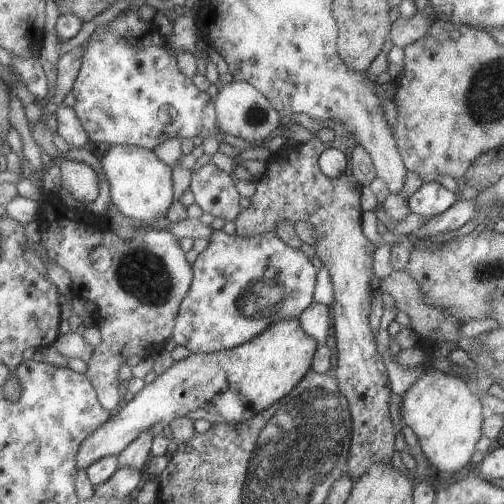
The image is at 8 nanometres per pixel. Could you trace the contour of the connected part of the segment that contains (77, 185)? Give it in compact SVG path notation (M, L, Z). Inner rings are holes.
M60 158L57 161L61 170L62 184L71 194L77 205L90 204L100 194L98 191L98 174L90 164Z

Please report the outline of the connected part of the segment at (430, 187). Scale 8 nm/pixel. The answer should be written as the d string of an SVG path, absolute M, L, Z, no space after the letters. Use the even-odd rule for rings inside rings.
M428 181L420 185L412 196L407 198L411 212L430 219L450 208L459 197L455 192L446 189L438 181Z

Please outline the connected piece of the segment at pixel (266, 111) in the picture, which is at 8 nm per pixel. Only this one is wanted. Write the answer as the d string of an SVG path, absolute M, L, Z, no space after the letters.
M233 81L220 86L215 101L218 128L232 136L238 136L247 141L266 138L280 126L281 114L272 106L272 103L257 88L245 82Z

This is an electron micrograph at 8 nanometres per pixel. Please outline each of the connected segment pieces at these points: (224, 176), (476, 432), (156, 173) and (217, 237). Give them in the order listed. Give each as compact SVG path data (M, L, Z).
M212 160L191 172L189 188L203 212L216 218L235 220L241 211L241 196L234 186L234 178Z
M424 366L423 373L402 395L402 422L414 430L422 452L440 472L463 474L470 471L470 458L483 435L482 425L487 410L470 383L433 368Z
M112 145L101 159L109 182L111 201L133 221L158 220L166 216L172 204L172 167L160 160L153 150L136 145Z
M220 229L214 230L208 240L208 247L199 253L192 264L193 281L176 315L171 338L177 345L186 346L192 353L230 350L252 340L267 326L282 319L298 318L314 301L316 268L303 251L287 245L274 232L248 238L227 235Z

